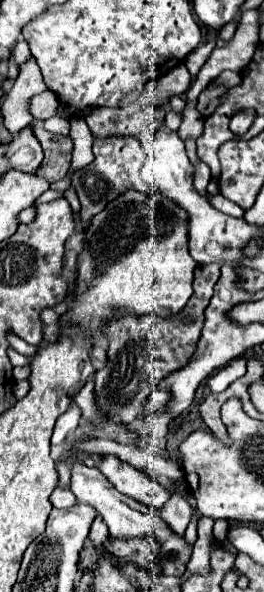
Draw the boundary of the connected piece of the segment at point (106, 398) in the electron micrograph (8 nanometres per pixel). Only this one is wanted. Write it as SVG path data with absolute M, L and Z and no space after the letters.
M221 263L198 265L194 271L193 295L185 309L177 313L177 317L121 317L111 321L105 329L109 337L109 353L107 365L95 373L95 393L97 403L113 421L125 421L131 425L141 413L147 397L159 387L161 377L171 373L173 369L181 369L185 361L189 361L189 353L193 353L193 345L197 345L197 337L201 335L203 311L209 305L213 295L213 285L220 277Z

